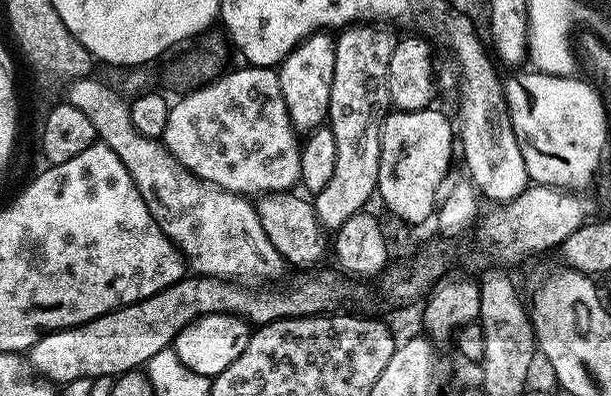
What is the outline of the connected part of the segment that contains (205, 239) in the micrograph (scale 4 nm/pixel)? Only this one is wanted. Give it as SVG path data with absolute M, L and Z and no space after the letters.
M94 77L73 79L67 85L70 87L64 94L65 101L70 102L72 108L84 112L84 116L88 116L89 122L92 123L97 141L112 148L112 152L120 156L120 164L128 168L128 176L132 176L132 184L136 184L136 192L140 192L144 204L148 204L148 212L152 212L160 232L164 232L164 236L168 236L171 244L182 254L185 265L195 275L203 278L221 278L224 282L236 282L240 286L251 288L278 280L274 278L281 276L284 259L280 252L276 252L276 248L272 248L272 240L268 240L267 234L264 233L264 224L260 224L255 203L249 197L221 190L219 186L198 178L184 169L166 151L166 147L159 139L140 136L140 132L136 132L132 124L129 101L115 87L114 91L112 87L105 86L100 79Z

